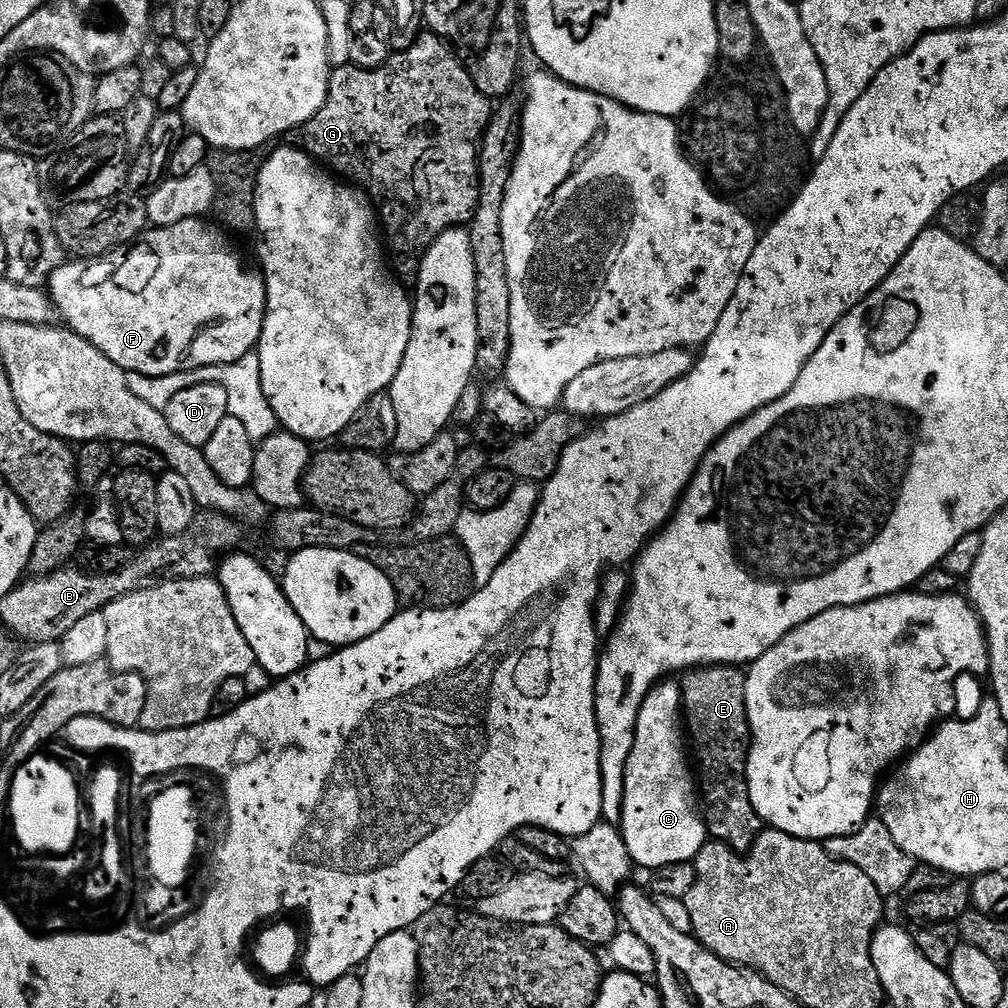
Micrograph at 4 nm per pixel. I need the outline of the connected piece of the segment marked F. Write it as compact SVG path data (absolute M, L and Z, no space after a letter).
M197 218L183 220L169 228L153 227L151 230L145 231L144 235L131 246L116 248L112 252L107 252L105 256L69 259L58 270L54 270L54 274L48 279L46 285L50 299L56 305L59 319L73 332L86 338L86 342L98 346L98 350L102 350L102 354L106 354L106 358L110 358L110 362L114 362L127 373L137 372L147 376L165 376L175 372L192 372L196 368L229 364L242 358L247 352L253 351L260 343L260 335L264 329L264 315L268 309L268 291L264 285L264 277L255 267L253 267L254 269L247 268L243 258L232 249L231 242L227 240L229 237L215 223L212 225L207 224L208 222L207 219Z

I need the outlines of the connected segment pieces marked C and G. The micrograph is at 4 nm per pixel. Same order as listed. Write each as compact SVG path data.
M660 682L653 686L638 710L634 750L630 750L630 758L626 762L624 801L618 825L620 833L624 835L626 850L630 850L633 865L640 867L641 864L647 870L695 861L706 842L706 829L698 807L698 784L690 767L690 756L686 751L686 732L682 727L680 685L676 682L668 683Z
M421 34L406 50L389 55L388 61L381 68L358 68L355 66L332 68L328 77L326 102L322 106L322 110L318 110L318 114L314 114L314 118L310 118L299 129L300 141L298 141L298 144L303 151L307 152L313 160L323 165L325 169L331 170L337 177L359 186L368 193L369 197L374 201L378 220L382 225L382 236L386 241L386 252L390 257L390 264L395 275L400 278L404 278L403 276L412 278L419 273L420 263L430 250L430 246L434 246L434 242L439 236L452 228L467 225L476 212L476 207L480 201L479 158L484 133L488 130L488 123L492 120L493 111L493 101L484 96L482 90L478 90L478 86L474 86L474 78L470 78L470 74L462 66L462 62L452 51L448 41L431 34Z

